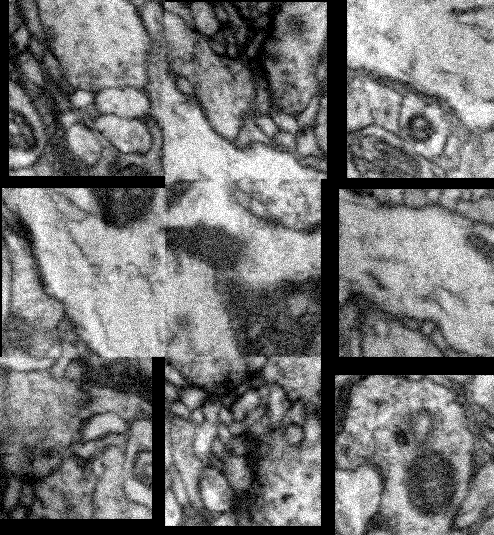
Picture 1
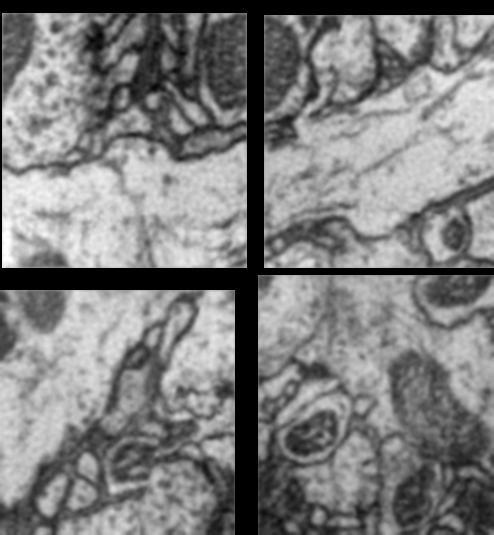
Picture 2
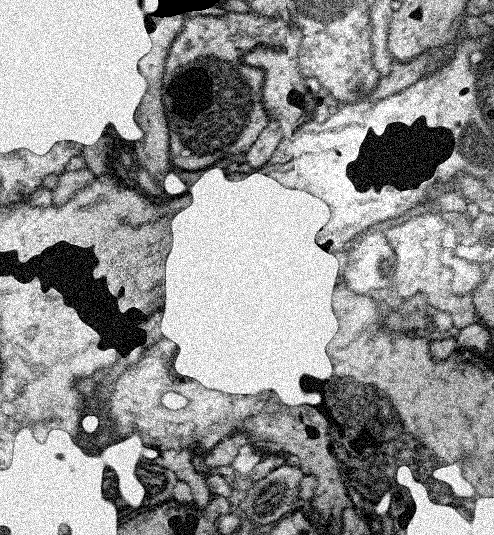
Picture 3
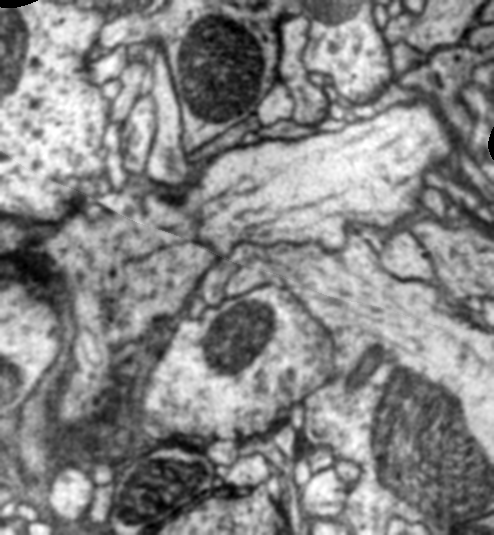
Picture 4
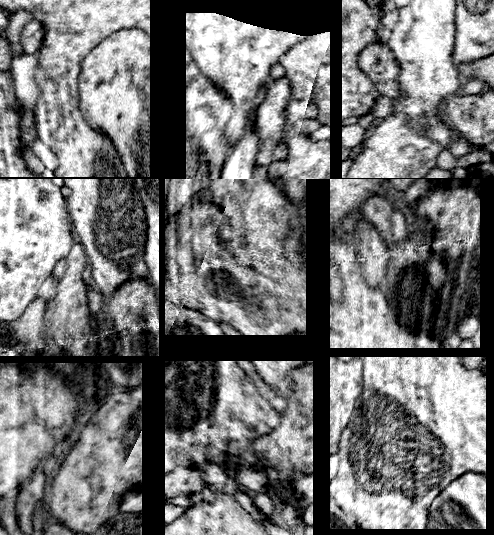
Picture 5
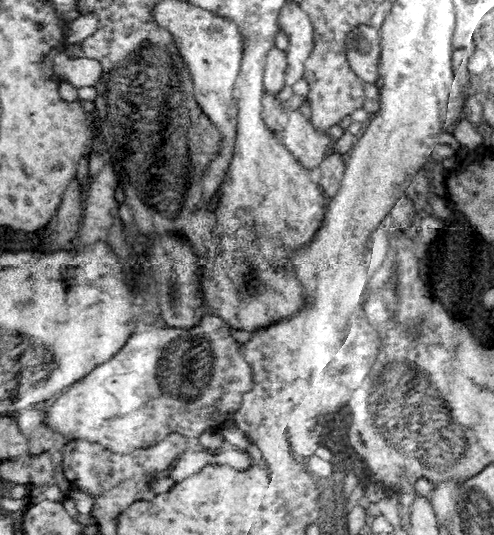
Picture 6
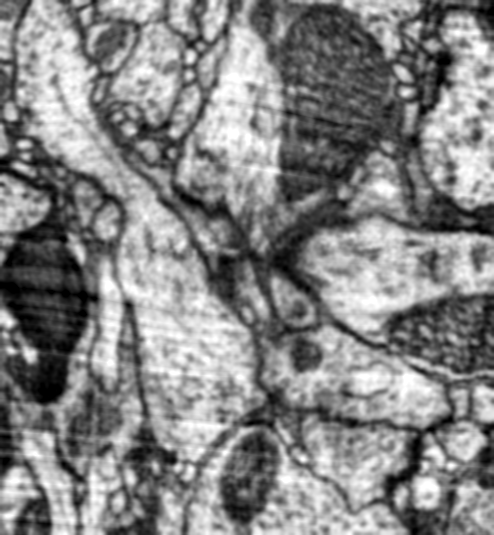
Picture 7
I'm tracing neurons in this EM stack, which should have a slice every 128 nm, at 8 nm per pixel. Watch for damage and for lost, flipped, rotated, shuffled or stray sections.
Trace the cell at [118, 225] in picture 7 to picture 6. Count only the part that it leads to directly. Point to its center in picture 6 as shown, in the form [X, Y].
[402, 211]

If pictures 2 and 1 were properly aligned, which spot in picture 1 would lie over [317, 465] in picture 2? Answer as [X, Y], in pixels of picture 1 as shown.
[15, 162]

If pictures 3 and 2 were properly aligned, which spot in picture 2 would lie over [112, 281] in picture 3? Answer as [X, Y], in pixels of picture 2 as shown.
[153, 240]

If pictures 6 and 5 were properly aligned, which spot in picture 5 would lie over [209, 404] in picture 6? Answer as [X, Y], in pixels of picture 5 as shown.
[202, 425]

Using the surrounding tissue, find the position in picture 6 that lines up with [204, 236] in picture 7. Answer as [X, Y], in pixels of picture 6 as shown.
[273, 252]

